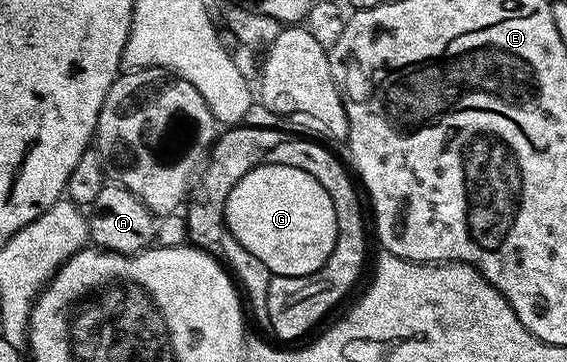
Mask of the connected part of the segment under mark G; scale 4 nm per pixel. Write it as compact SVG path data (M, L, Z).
M265 162L248 171L227 190L223 198L224 229L251 255L257 256L270 269L272 275L311 276L319 272L332 254L336 242L335 207L329 192L300 168L289 167L285 162Z

